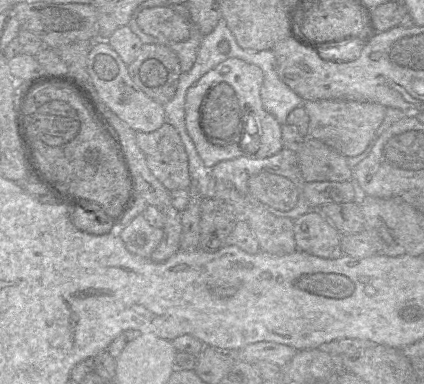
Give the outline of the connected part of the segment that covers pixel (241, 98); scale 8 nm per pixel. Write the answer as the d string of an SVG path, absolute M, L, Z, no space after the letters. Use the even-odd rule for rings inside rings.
M229 58L202 76L186 93L185 123L196 150L208 168L218 163L238 157L260 159L273 156L284 146L282 125L264 107L261 99L261 87L264 81L262 70L238 58ZM249 134L252 142L257 142L257 151L248 151L241 146L241 135Z

